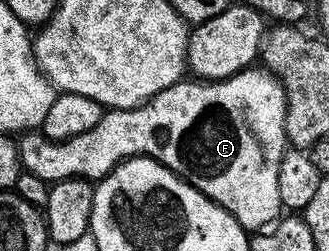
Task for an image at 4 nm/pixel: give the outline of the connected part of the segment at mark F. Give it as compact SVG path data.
M252 67L220 81L184 79L132 109L107 109L94 127L82 135L73 135L73 139L50 141L42 131L27 131L18 138L17 144L24 170L48 183L70 177L84 177L86 181L98 183L130 157L152 157L229 211L242 229L263 231L279 220L283 209L281 194L277 191L277 171L289 148L286 114L283 84L266 68Z

